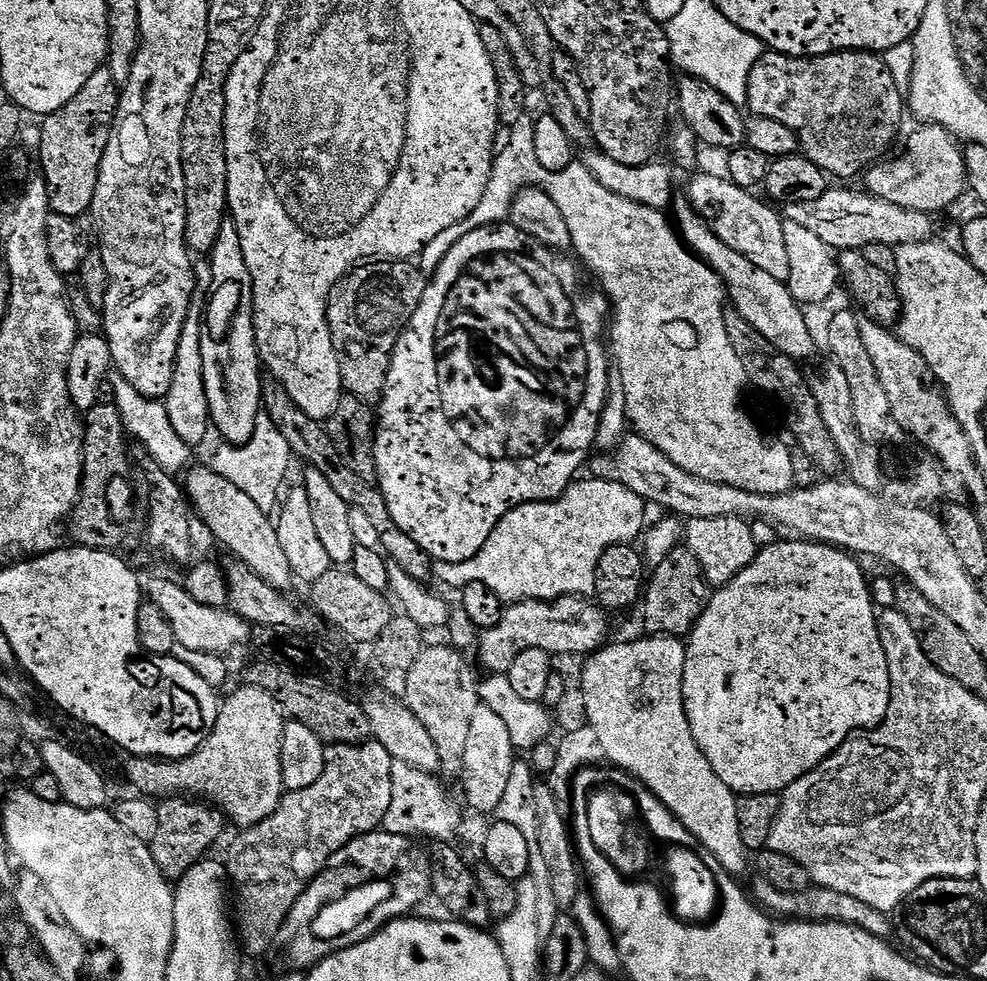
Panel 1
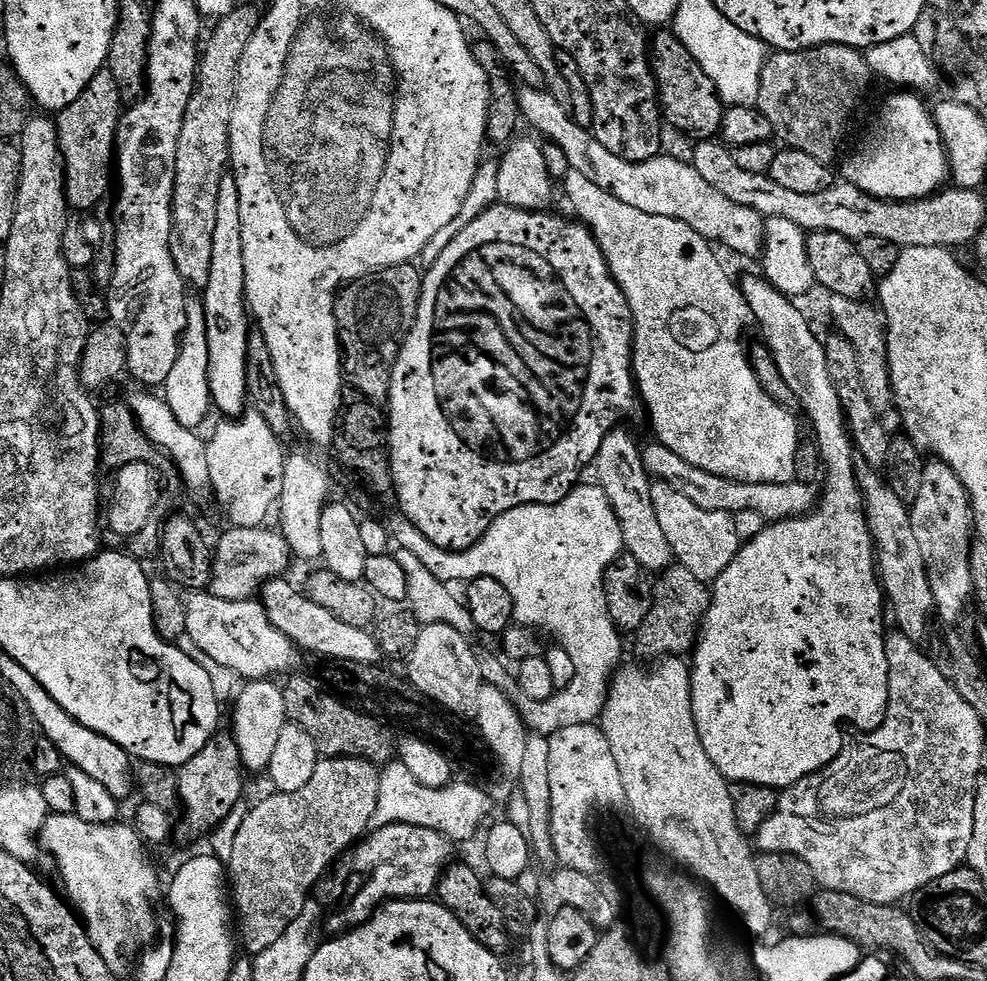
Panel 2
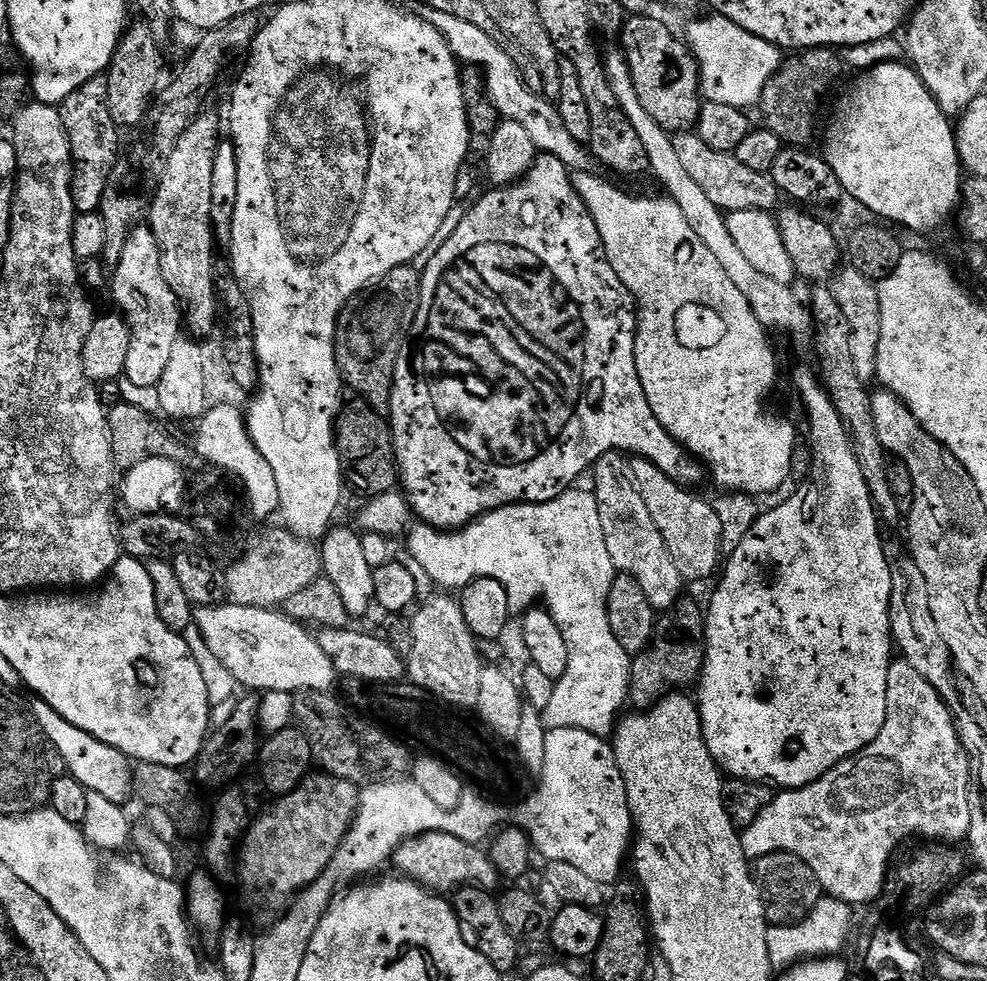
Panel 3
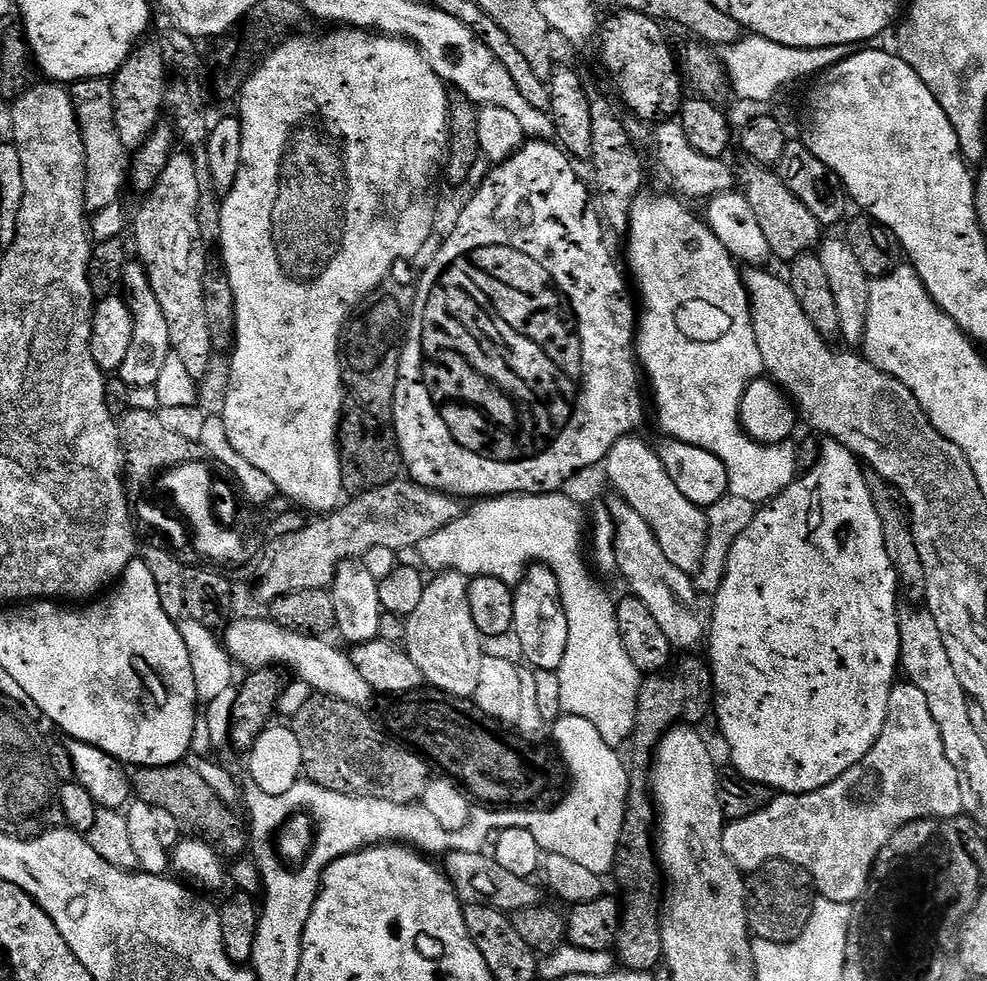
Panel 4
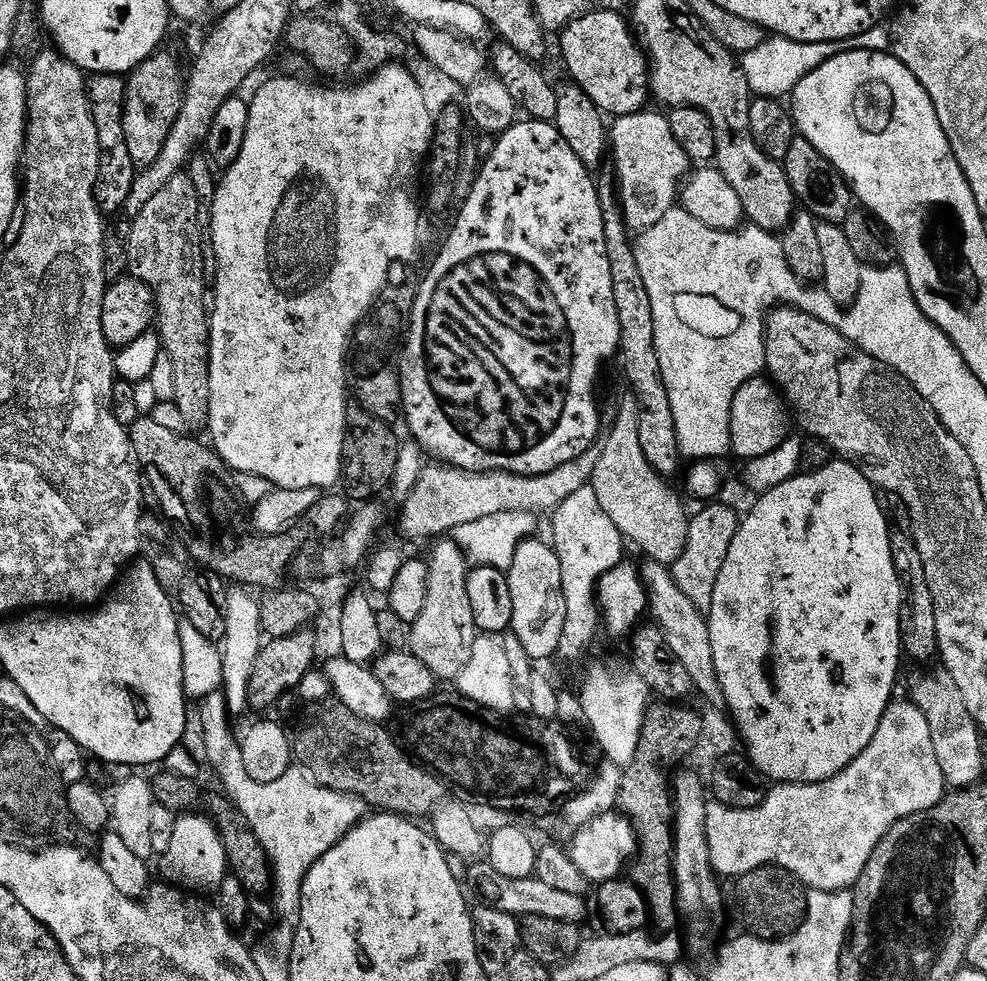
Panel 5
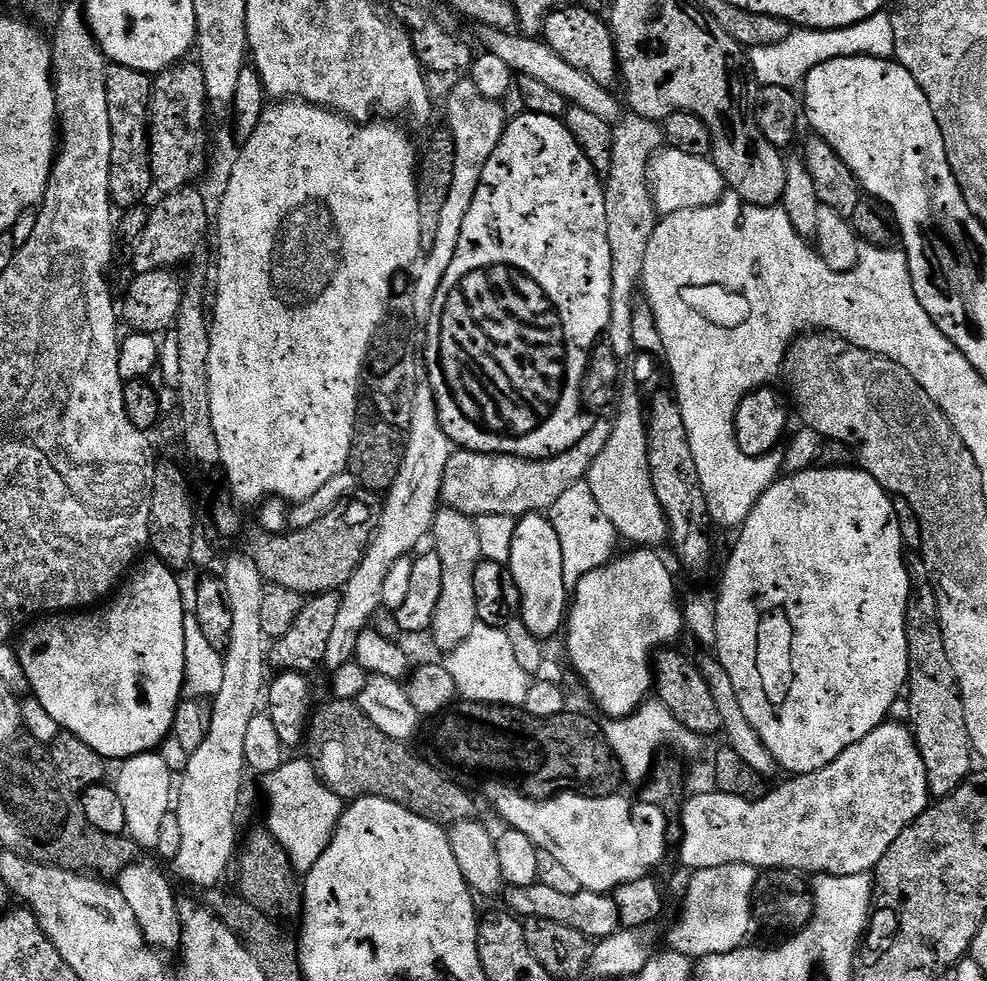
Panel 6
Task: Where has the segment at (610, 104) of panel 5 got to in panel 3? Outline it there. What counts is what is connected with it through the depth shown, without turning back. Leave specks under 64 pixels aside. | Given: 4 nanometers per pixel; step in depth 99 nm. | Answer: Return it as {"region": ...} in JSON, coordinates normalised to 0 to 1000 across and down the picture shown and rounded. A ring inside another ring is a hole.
{"region":[[[637,15],[630,30],[630,52],[642,80],[642,92],[646,92],[651,110],[663,119],[667,128],[679,137],[700,136],[709,119],[711,105],[709,67],[690,38],[688,41],[671,21],[657,15]]]}

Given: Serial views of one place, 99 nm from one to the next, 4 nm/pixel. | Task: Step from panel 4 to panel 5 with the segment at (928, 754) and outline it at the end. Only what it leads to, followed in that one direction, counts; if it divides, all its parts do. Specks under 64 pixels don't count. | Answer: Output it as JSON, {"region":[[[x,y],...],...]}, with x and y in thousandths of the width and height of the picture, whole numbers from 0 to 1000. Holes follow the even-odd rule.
{"region":[[[909,713],[901,718],[899,724],[894,728],[894,736],[890,736],[890,744],[886,748],[881,760],[877,760],[877,765],[873,765],[873,769],[869,769],[869,773],[865,773],[865,777],[861,777],[861,781],[857,781],[857,785],[845,789],[845,793],[841,793],[837,797],[829,797],[828,799],[787,798],[779,806],[775,815],[763,824],[737,824],[724,818],[718,819],[717,829],[715,830],[715,854],[719,862],[719,879],[721,880],[721,885],[725,888],[726,894],[735,895],[734,893],[742,893],[742,895],[749,895],[760,888],[768,887],[770,884],[786,882],[806,893],[819,907],[853,909],[866,906],[869,895],[873,895],[873,887],[877,887],[877,879],[881,879],[881,871],[886,871],[890,858],[894,858],[894,854],[898,854],[901,846],[911,836],[916,836],[920,832],[925,832],[950,822],[958,810],[954,781],[950,781],[950,769],[946,769],[942,736],[938,736],[938,728],[934,728],[934,724],[929,718],[923,717],[919,713],[916,713],[917,715],[911,714]]]}

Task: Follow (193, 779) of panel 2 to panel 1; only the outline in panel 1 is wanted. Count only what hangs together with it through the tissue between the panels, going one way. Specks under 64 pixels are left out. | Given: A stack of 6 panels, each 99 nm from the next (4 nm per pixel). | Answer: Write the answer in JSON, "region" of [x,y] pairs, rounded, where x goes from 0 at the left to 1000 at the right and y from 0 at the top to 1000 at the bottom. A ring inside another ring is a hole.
{"region":[[[166,813],[158,820],[160,846],[152,859],[154,874],[171,899],[181,899],[202,877],[208,876],[227,848],[229,833],[222,824],[203,813]]]}

